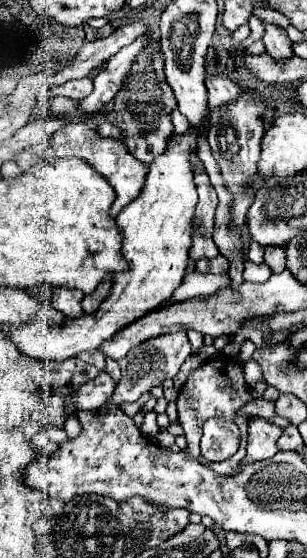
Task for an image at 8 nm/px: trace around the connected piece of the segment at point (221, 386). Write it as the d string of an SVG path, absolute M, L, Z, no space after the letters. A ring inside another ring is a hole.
M219 357L219 359L209 359L205 361L197 371L193 371L187 379L187 383L181 387L179 391L179 397L177 397L177 415L179 415L179 423L181 427L185 429L185 437L187 437L187 451L203 465L207 465L209 469L215 469L215 473L223 473L223 475L233 475L237 473L239 469L239 463L243 461L245 457L245 447L247 447L247 417L241 417L237 415L237 411L247 403L251 401L253 397L249 395L249 387L243 379L243 371L241 371L241 365L237 365L233 359L225 359L225 357ZM211 417L225 417L225 419L231 419L235 421L235 425L241 429L241 447L239 451L235 453L235 457L227 459L227 461L221 461L221 463L209 463L205 461L205 457L201 455L199 451L199 439L201 439L201 429L203 429L203 423Z

